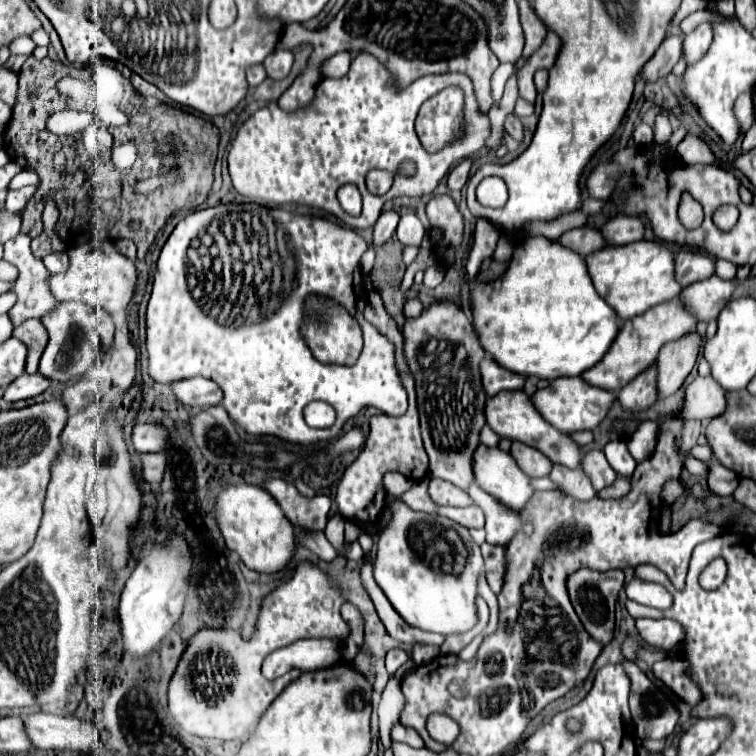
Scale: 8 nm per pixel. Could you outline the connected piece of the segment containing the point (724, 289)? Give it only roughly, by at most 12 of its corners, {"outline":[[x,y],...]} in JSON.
{"outline":[[718,276],[680,292],[702,324],[718,318],[736,290]]}

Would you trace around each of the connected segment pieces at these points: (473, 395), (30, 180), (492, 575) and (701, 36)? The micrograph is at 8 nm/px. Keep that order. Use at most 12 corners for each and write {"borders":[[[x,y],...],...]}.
{"borders":[[[466,314],[408,318],[430,474],[468,492],[486,352]],[[22,169],[9,183],[8,189],[37,185],[38,175]],[[482,544],[486,580],[494,594],[506,576],[506,548]],[[700,24],[684,36],[688,66],[712,44],[712,24]]]}

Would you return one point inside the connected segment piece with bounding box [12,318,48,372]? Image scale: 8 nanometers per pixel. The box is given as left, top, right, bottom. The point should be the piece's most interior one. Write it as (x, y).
(31, 332)

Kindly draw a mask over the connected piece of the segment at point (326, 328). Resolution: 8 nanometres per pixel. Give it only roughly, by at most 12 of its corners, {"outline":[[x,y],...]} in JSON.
{"outline":[[306,298],[302,338],[324,364],[354,365],[357,320],[330,298]]}

